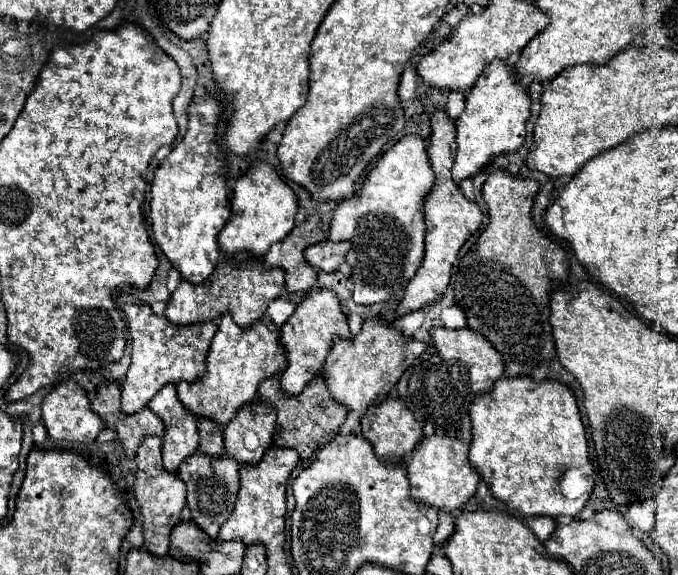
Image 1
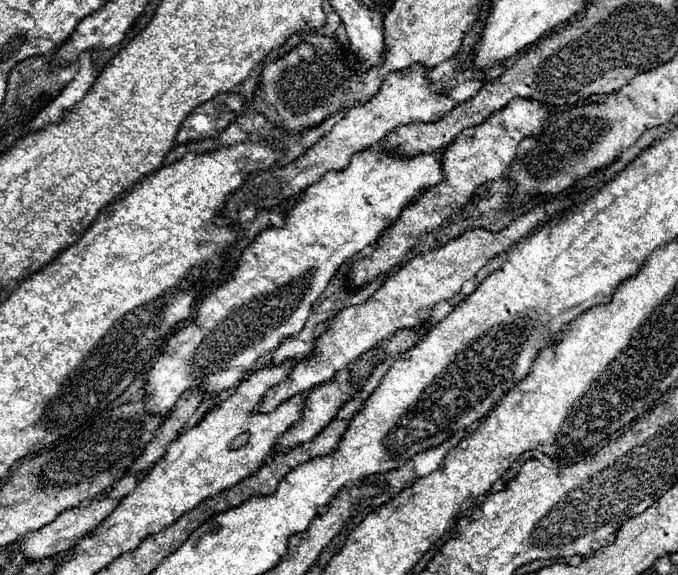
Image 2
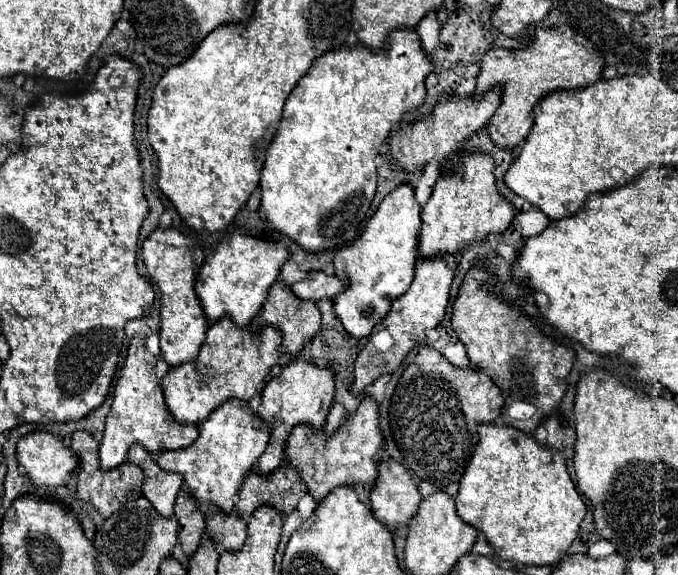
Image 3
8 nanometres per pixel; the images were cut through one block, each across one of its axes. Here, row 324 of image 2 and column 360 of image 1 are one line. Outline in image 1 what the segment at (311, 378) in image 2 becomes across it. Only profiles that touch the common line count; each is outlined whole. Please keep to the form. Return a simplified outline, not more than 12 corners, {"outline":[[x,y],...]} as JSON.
{"outline":[[368,318],[336,338],[324,378],[360,416],[428,344]]}

